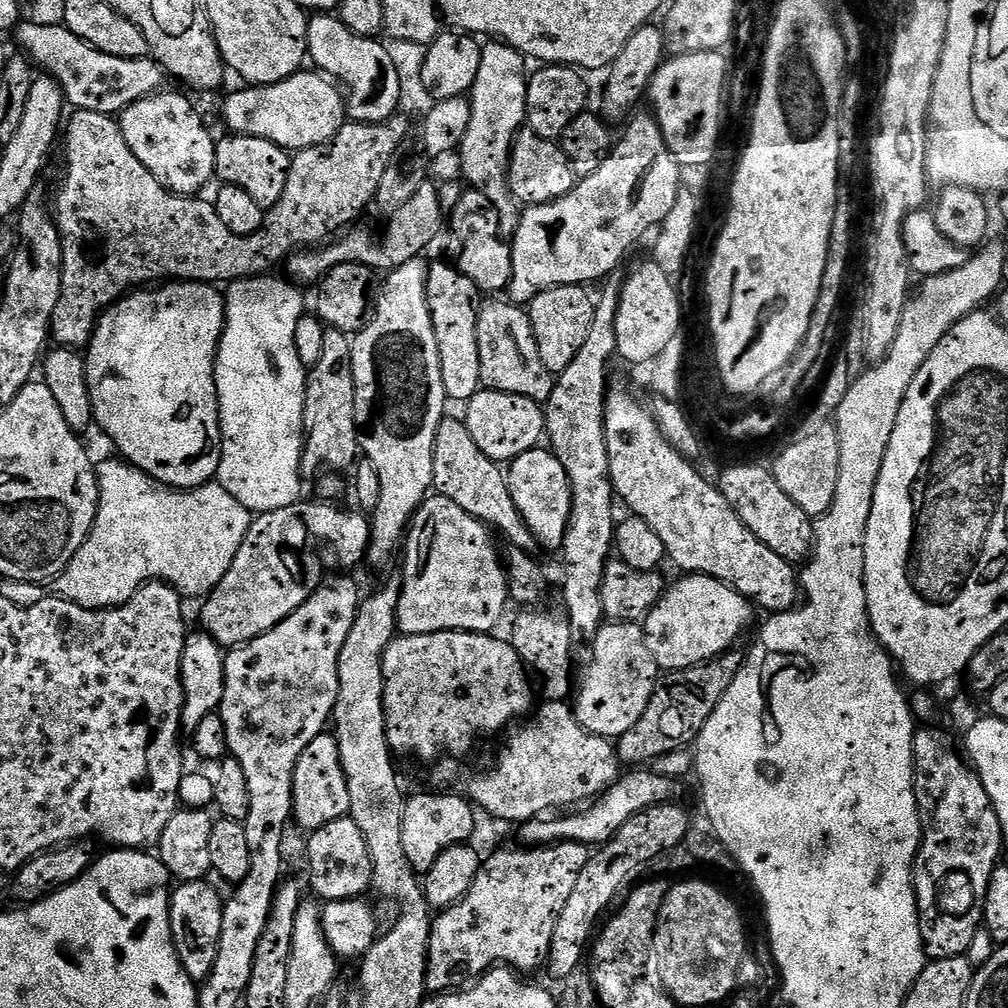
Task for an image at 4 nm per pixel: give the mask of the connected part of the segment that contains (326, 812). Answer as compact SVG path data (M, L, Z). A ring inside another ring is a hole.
M325 734L314 738L314 742L306 746L294 770L292 811L295 823L300 823L305 828L305 833L311 834L330 822L345 819L349 810L350 790L346 786L346 774L340 765L340 750L335 735Z

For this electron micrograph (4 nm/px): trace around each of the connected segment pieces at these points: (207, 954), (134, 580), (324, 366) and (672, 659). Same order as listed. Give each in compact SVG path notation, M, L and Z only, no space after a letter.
M185 880L177 883L171 889L172 909L170 922L172 923L172 940L176 944L176 953L191 980L203 982L212 972L214 962L218 958L218 942L222 938L222 914L224 913L224 900L204 880Z
M123 459L99 461L96 477L100 487L100 501L94 526L86 542L74 558L56 577L54 587L57 597L74 602L83 608L118 608L125 604L144 584L163 582L172 585L181 597L207 597L230 570L246 530L250 530L254 516L234 494L226 494L219 482L209 482L200 488L177 490L160 484L151 476L132 467Z
M328 328L322 342L322 358L311 368L304 403L304 457L300 471L305 477L319 477L325 470L351 469L360 451L360 431L356 428L354 410L354 370L352 342L349 333Z
M684 574L676 585L669 587L661 596L658 603L648 611L642 621L644 641L650 646L650 654L654 658L657 669L661 673L672 672L678 674L683 668L693 668L699 664L707 664L725 652L737 647L736 639L752 624L754 605L738 590L712 576L699 574Z

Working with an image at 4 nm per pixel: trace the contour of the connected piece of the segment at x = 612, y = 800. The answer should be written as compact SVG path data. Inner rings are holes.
M654 770L629 772L632 772L629 776L628 773L621 775L616 783L579 810L572 810L567 814L557 815L555 818L525 820L518 828L521 838L524 839L521 841L528 846L547 846L561 842L585 846L606 844L617 836L622 826L626 826L626 822L630 822L630 818L634 818L639 812L645 812L647 808L669 803L680 792L679 786L676 785L679 783L673 777L659 776Z

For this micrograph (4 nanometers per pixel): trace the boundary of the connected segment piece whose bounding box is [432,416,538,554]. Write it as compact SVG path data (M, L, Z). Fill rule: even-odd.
M446 416L439 426L438 438L435 439L433 489L439 495L450 498L466 514L475 520L483 520L489 529L501 532L507 543L522 550L535 553L538 545L529 532L514 498L510 496L510 486L505 469L497 461L486 458L478 444L471 437L463 419Z

